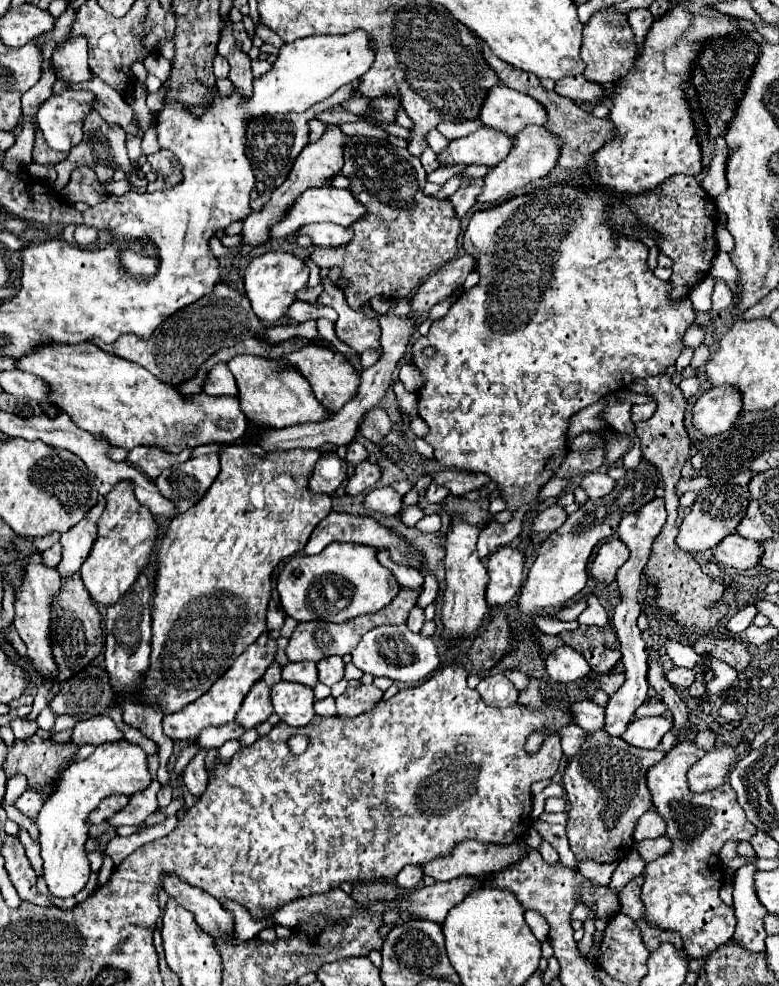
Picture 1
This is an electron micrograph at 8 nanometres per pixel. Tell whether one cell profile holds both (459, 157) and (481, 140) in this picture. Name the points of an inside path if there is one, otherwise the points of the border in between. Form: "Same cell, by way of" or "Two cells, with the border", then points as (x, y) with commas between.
Same cell, by way of (468, 146)

